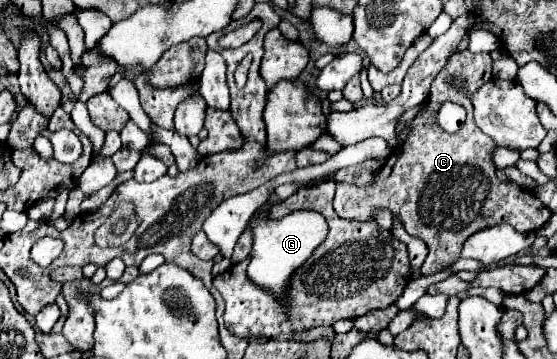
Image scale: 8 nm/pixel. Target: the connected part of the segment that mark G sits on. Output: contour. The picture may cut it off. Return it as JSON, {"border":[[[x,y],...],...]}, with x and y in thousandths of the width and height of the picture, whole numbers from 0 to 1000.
{"border":[[[478,563],[478,574],[470,574],[470,585],[449,613],[452,696],[449,696],[449,735],[445,735],[442,763],[460,797],[485,813],[499,836],[499,830],[513,830],[528,758],[585,669],[589,618],[575,591],[564,591],[564,585],[531,585],[506,607],[488,613],[481,574],[485,568]]]}

